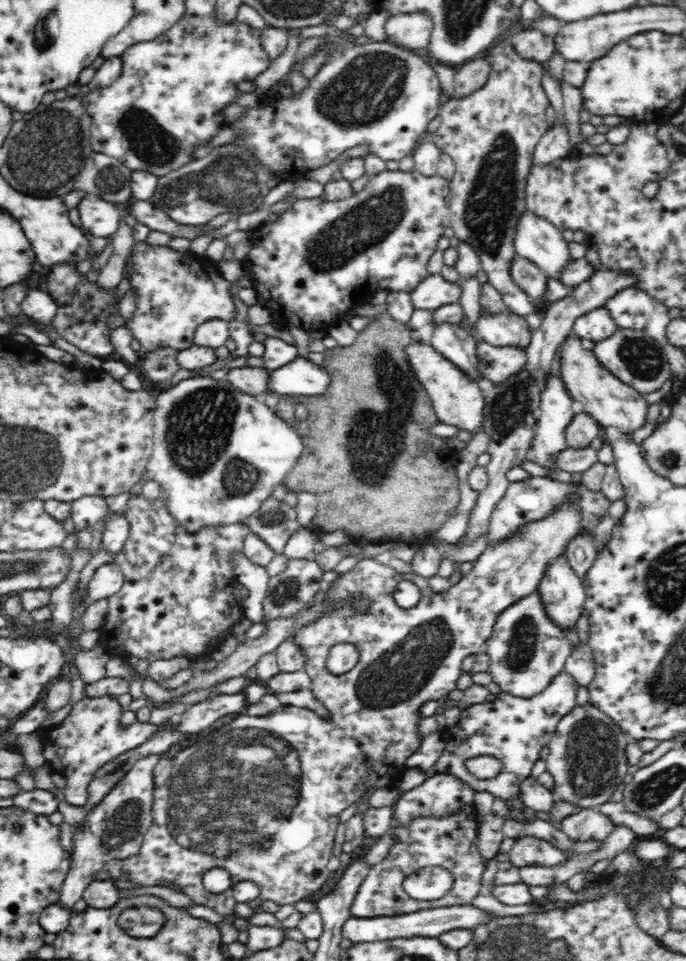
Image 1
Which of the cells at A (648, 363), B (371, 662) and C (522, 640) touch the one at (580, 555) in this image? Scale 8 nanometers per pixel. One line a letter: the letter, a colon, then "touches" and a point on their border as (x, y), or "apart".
A: apart
B: touches (568, 541)
C: apart

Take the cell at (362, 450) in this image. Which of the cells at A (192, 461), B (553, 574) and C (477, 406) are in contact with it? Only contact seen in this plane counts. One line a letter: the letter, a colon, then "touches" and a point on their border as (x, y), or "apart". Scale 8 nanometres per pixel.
A: touches (296, 461)
B: apart
C: touches (420, 384)

